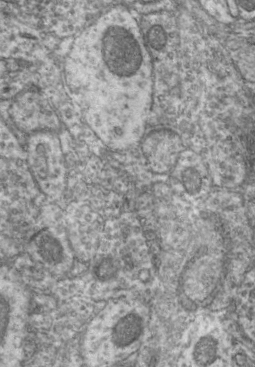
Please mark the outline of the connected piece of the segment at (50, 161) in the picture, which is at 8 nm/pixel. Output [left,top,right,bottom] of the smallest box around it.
[25,131,68,202]

